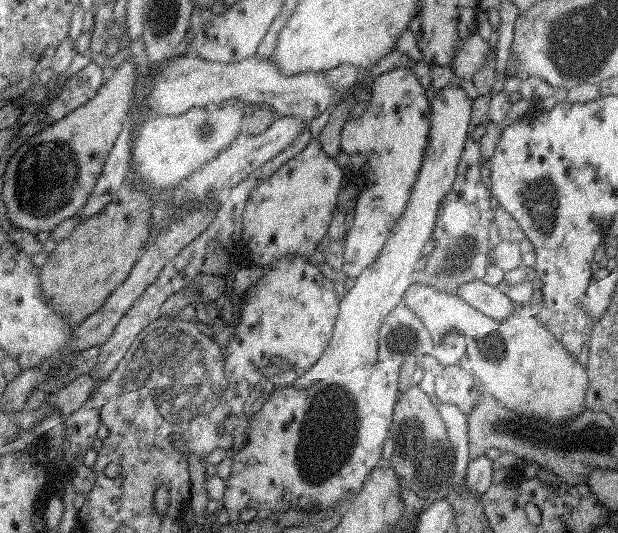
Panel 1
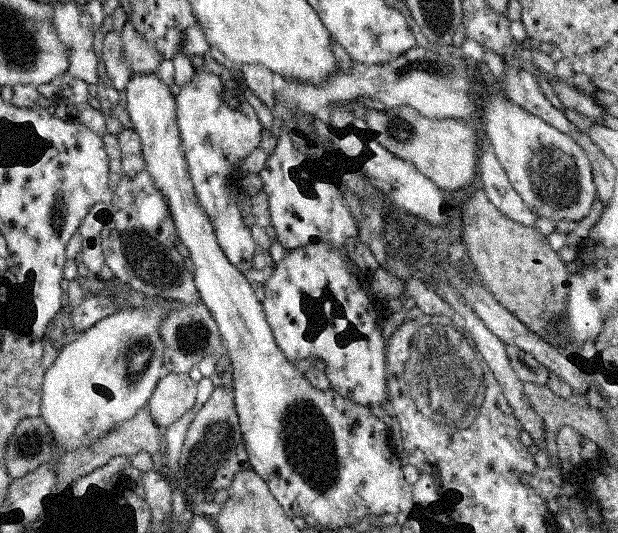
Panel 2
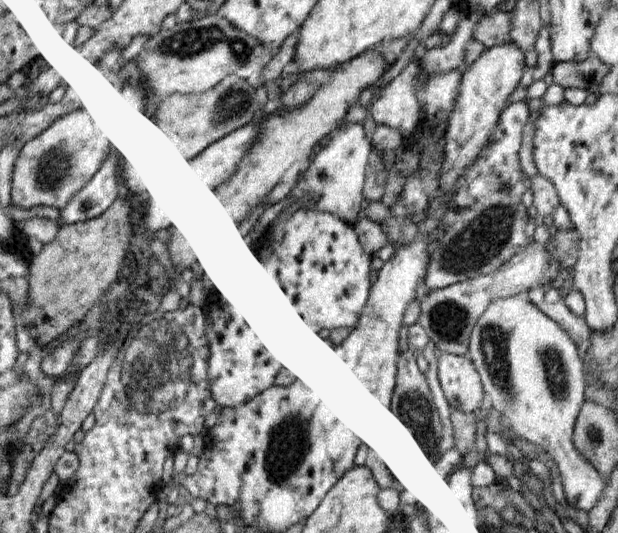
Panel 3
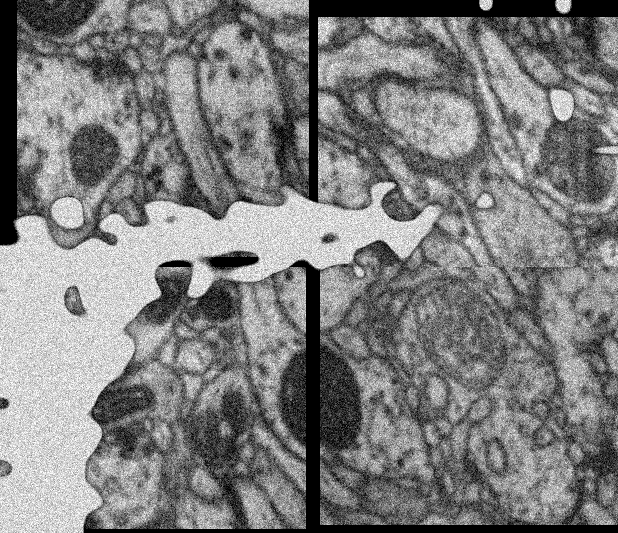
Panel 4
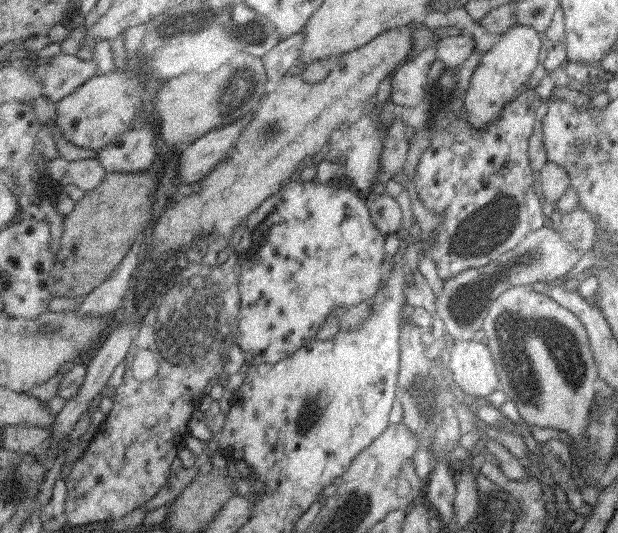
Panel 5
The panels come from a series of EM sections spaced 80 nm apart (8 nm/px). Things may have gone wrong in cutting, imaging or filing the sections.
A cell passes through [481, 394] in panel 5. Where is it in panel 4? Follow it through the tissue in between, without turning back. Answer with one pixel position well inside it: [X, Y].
[193, 356]

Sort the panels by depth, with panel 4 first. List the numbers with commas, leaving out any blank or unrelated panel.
4, 1, 2, 3, 5

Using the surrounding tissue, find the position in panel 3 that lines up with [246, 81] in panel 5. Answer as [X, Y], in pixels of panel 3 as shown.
[226, 103]

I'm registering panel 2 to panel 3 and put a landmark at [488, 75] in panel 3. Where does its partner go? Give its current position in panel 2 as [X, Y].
[159, 98]

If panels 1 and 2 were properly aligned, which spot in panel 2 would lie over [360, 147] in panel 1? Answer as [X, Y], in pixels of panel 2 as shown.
[236, 144]

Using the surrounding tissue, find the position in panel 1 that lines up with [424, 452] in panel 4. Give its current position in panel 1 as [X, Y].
[238, 485]

